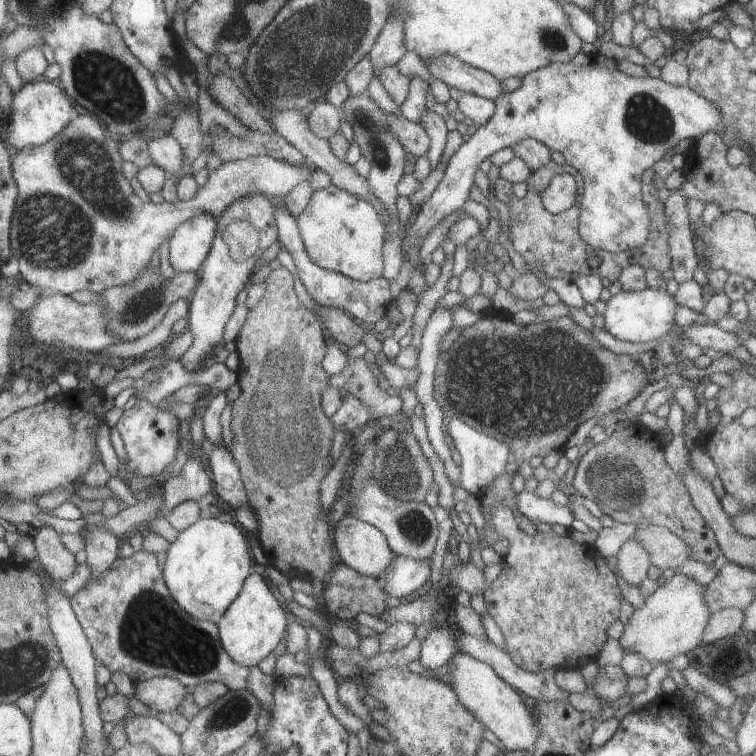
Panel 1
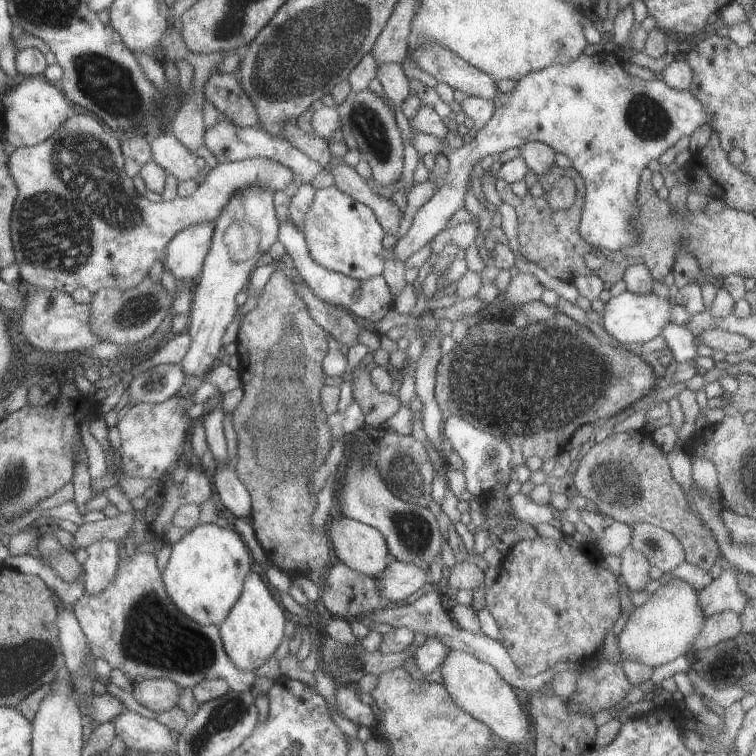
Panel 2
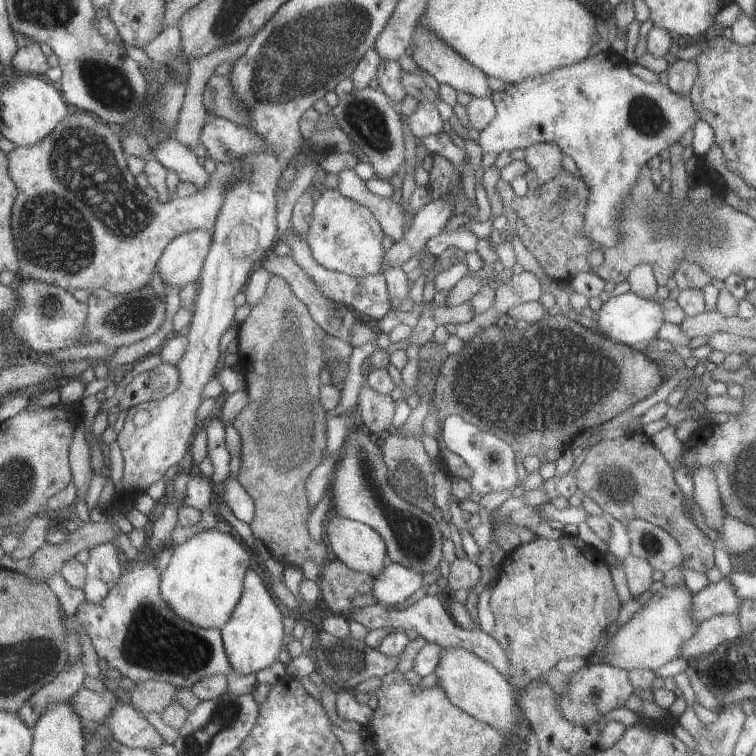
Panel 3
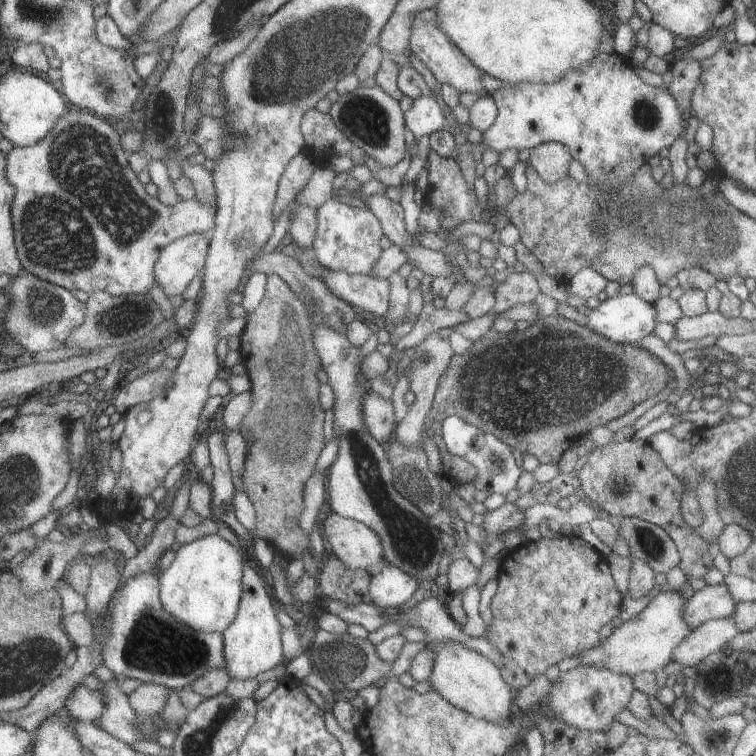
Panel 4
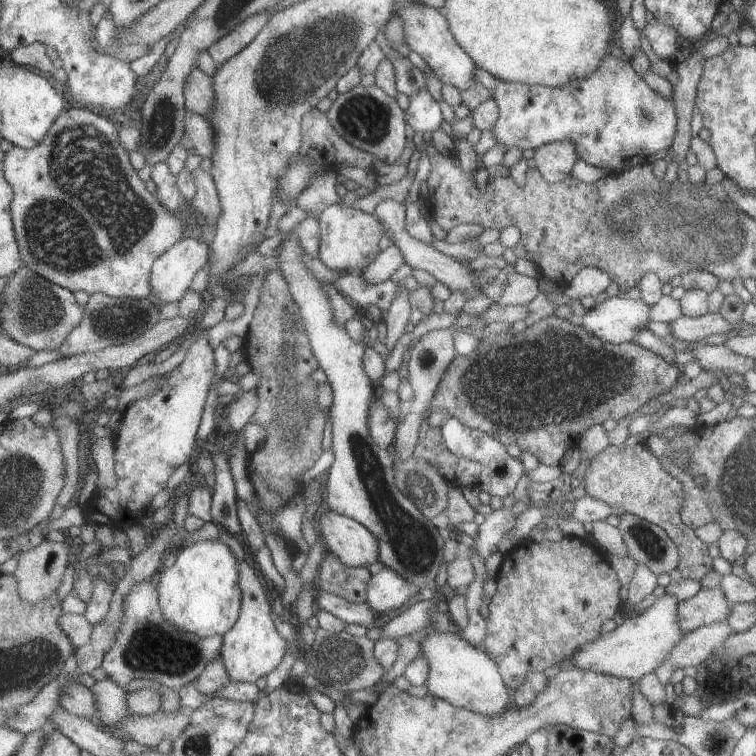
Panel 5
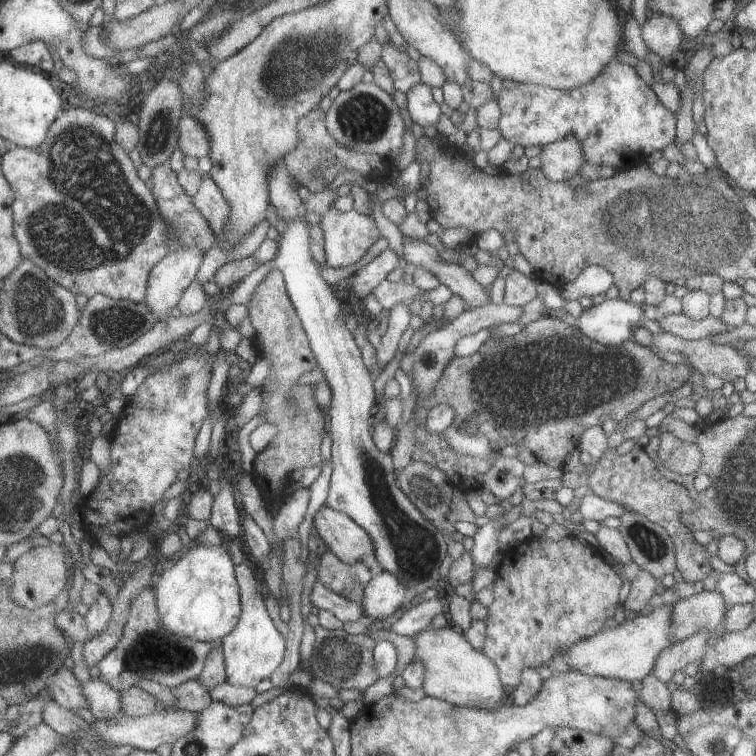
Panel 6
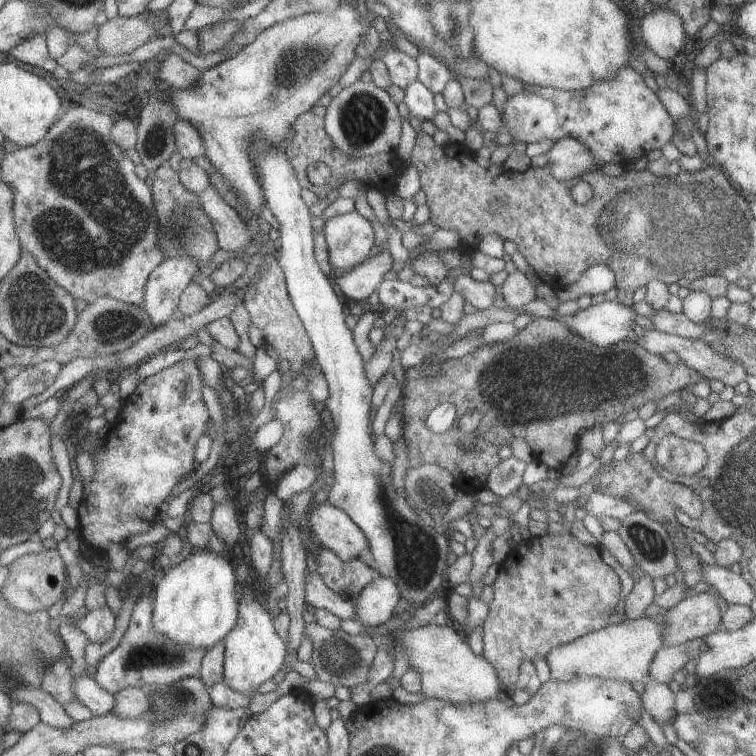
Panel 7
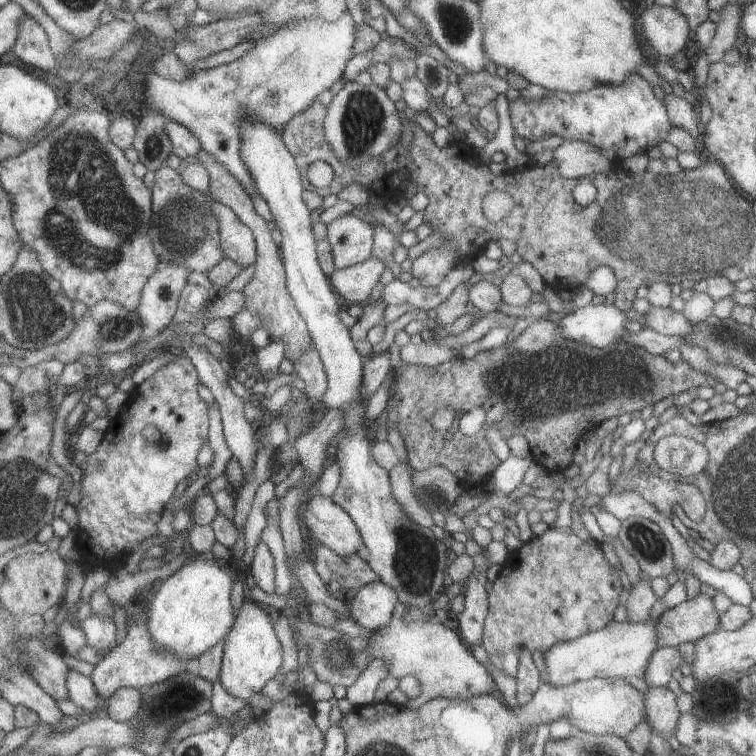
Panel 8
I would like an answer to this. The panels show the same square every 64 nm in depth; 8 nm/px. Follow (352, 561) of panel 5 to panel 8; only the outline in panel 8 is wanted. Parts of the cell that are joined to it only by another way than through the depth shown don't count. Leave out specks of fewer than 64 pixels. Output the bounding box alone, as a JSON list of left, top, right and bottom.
[302,494,363,557]

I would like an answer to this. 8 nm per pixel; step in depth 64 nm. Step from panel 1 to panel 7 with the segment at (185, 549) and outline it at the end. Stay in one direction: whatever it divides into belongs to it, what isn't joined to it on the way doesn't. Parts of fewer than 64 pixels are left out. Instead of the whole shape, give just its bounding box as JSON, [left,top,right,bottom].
[155,546,240,649]

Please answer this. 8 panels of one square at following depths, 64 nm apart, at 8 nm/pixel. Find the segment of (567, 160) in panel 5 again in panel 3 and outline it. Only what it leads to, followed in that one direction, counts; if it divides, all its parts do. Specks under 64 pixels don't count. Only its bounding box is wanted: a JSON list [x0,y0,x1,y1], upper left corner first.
[524,143,564,185]

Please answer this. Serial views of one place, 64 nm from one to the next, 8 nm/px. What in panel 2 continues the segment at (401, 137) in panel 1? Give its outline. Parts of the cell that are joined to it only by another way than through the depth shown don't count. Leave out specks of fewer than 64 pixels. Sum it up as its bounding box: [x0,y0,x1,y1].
[393,51,711,262]

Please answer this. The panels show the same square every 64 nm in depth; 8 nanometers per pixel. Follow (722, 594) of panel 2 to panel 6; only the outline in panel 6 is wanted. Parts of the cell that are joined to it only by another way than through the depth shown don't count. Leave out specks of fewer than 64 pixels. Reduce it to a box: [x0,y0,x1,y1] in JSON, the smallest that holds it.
[671,590,727,642]

